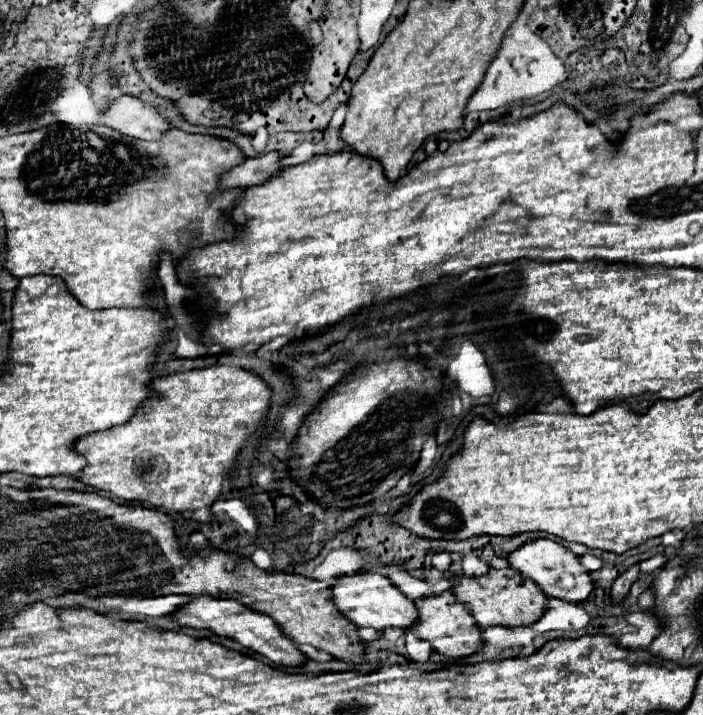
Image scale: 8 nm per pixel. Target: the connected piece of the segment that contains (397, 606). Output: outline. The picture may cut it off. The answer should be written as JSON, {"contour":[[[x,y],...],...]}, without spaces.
{"contour":[[[357,572],[337,576],[335,584],[331,586],[333,604],[345,618],[349,618],[355,626],[371,626],[381,632],[387,626],[409,628],[417,620],[417,610],[409,598],[405,598],[383,574],[377,572]]]}

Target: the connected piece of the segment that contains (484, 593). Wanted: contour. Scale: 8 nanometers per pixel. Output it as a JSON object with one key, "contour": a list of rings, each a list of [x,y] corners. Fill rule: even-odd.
{"contour":[[[489,568],[489,572],[485,576],[475,576],[473,580],[469,580],[465,574],[453,576],[451,578],[453,586],[451,592],[457,594],[457,598],[461,600],[461,604],[465,604],[471,612],[471,616],[475,618],[475,622],[481,628],[487,626],[529,626],[533,622],[537,622],[545,608],[547,608],[547,596],[535,586],[533,580],[523,580],[521,574],[513,568]]]}

